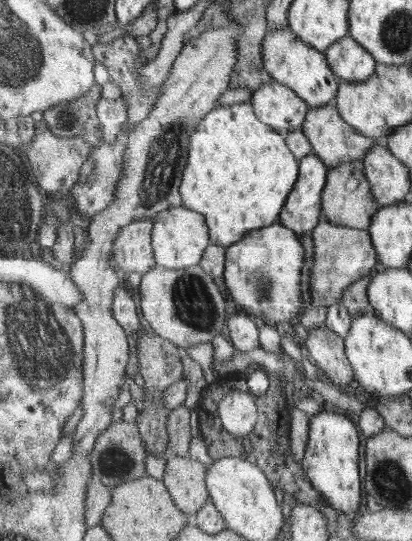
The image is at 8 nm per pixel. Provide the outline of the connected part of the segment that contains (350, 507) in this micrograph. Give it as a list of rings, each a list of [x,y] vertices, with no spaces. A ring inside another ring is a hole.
[[[323,411],[312,417],[309,442],[301,463],[306,477],[318,492],[329,499],[328,502],[334,509],[352,516],[361,507],[361,499],[363,499],[363,489],[361,489],[363,483],[359,473],[359,459],[361,459],[359,449],[361,449],[359,429],[351,416]]]

